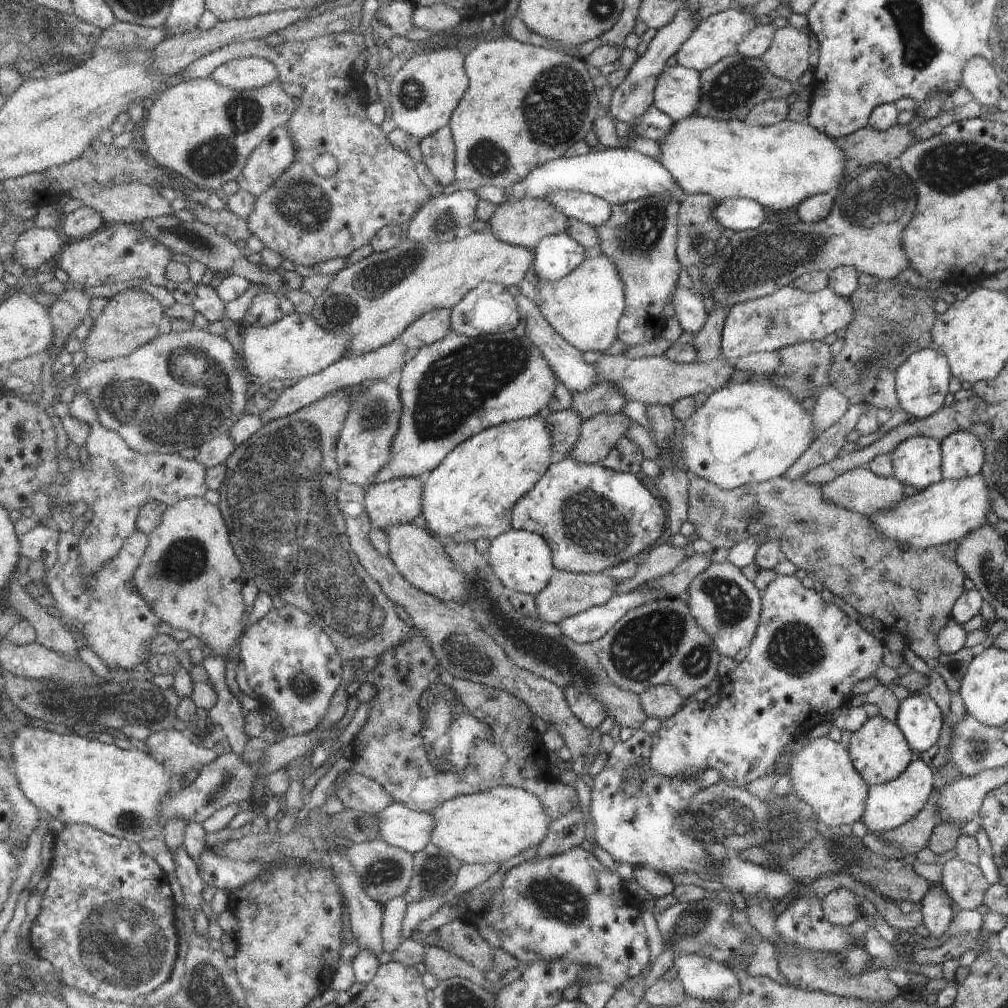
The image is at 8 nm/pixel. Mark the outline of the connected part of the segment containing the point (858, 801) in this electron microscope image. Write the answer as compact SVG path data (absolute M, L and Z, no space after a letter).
M804 737L799 752L787 754L783 759L787 765L788 788L801 802L811 806L818 821L833 828L843 825L848 830L853 823L861 820L869 785L855 772L848 752L840 743L829 737L808 742Z

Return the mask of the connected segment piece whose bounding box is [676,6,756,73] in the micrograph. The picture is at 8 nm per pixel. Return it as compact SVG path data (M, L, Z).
M730 6L727 10L716 12L709 18L698 22L697 28L691 34L691 38L677 52L677 64L685 66L685 68L695 69L698 73L707 71L719 60L724 59L726 56L731 56L741 40L755 26L754 16L747 10L732 9Z

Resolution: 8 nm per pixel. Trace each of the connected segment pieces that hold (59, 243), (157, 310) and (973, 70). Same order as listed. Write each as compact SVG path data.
M35 226L17 240L13 256L29 274L33 274L39 266L51 262L63 250L63 246L65 240L57 230Z
M127 289L107 299L102 313L93 321L89 336L82 343L91 360L113 360L129 356L156 339L166 328L165 309L151 294Z
M973 56L964 63L960 86L965 88L977 104L995 106L1002 97L999 92L1000 79L991 64L981 57Z

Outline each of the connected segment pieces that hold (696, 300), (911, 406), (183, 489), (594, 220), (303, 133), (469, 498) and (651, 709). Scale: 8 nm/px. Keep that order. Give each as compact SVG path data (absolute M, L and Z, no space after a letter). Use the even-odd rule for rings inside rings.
M675 288L672 303L683 332L697 334L705 324L707 302L699 298L693 288Z
M930 346L913 352L894 372L894 388L898 408L907 414L908 422L923 420L941 408L943 398L947 394L949 383L949 366L941 354L937 354Z
M75 392L69 404L69 414L75 420L89 426L86 438L86 450L90 455L90 464L81 464L71 460L71 474L64 482L63 474L57 477L57 484L47 488L51 511L57 506L74 506L85 502L92 512L92 519L81 532L81 560L85 564L85 580L95 576L105 564L117 558L125 540L138 531L137 518L140 510L149 502L161 502L168 507L190 497L203 497L210 489L208 486L208 468L196 458L186 460L179 454L140 453L133 450L118 432L105 428L99 420L97 409L89 400L87 392Z
M569 190L569 192L551 192L544 197L565 216L577 219L592 227L607 224L613 214L613 205L594 194Z
M354 32L333 33L306 41L286 41L273 47L269 46L265 39L251 39L230 44L213 54L198 58L197 62L193 62L184 70L184 80L209 78L217 68L232 60L265 58L275 64L277 79L282 83L299 84L303 88L303 94L298 98L298 108L287 124L297 148L295 164L273 188L269 188L269 191L258 197L256 211L248 220L252 234L257 236L265 247L282 254L284 258L296 264L311 266L333 258L347 258L355 250L371 244L371 240L377 236L381 228L389 224L411 222L433 194L419 178L413 158L392 146L388 135L367 118L369 78L365 78L364 93L356 94L352 91L357 84L357 72L353 69L353 64L366 52L366 38L366 35ZM322 153L331 154L337 162L337 172L329 178L321 176L321 172L315 172L313 169L315 157Z
M537 414L489 428L457 446L440 467L420 476L425 481L421 506L421 514L426 520L425 528L438 537L443 545L447 540L459 544L474 544L479 538L491 541L507 534L513 529L513 508L537 486L558 458L552 441L553 434L546 418Z
M669 683L649 688L647 692L640 694L640 700L648 718L668 723L672 716L684 707L688 698Z

